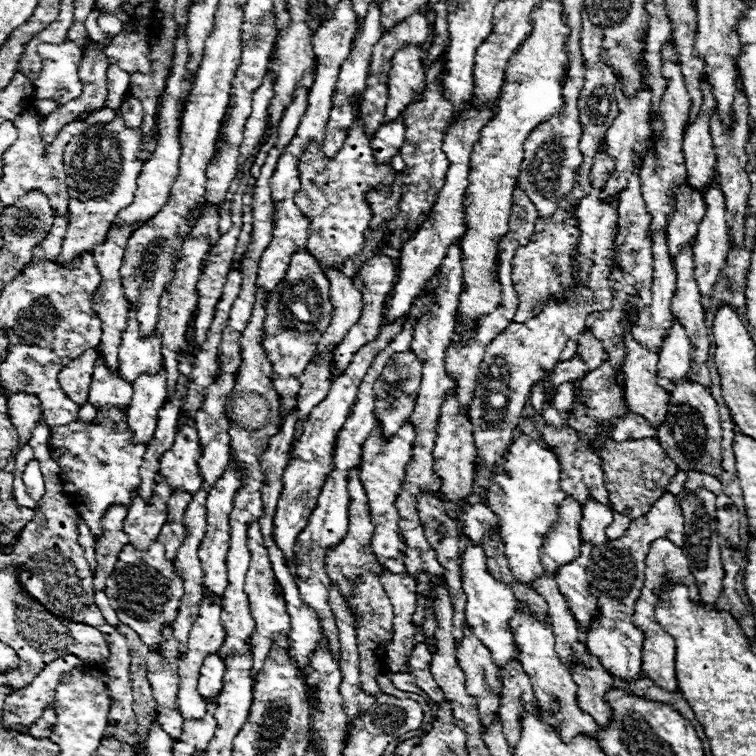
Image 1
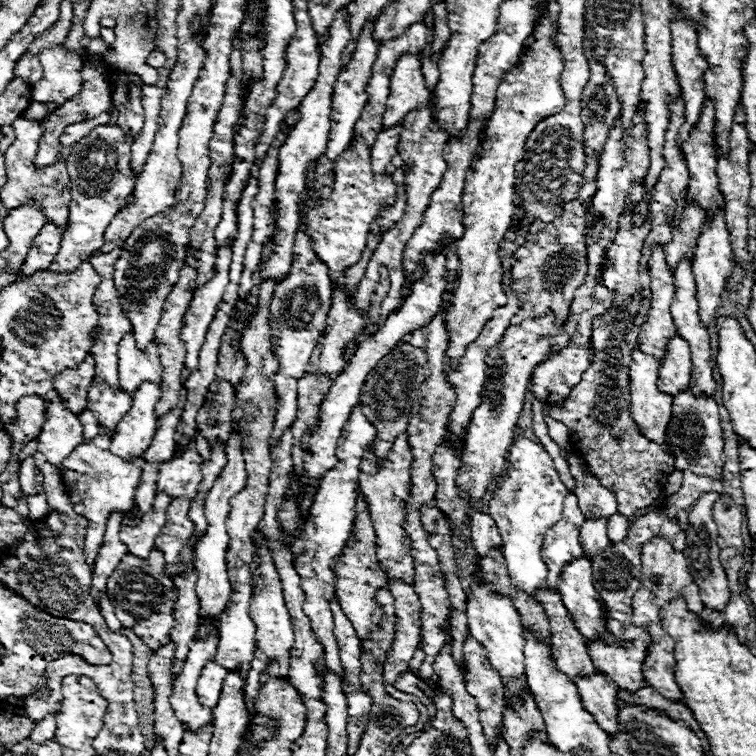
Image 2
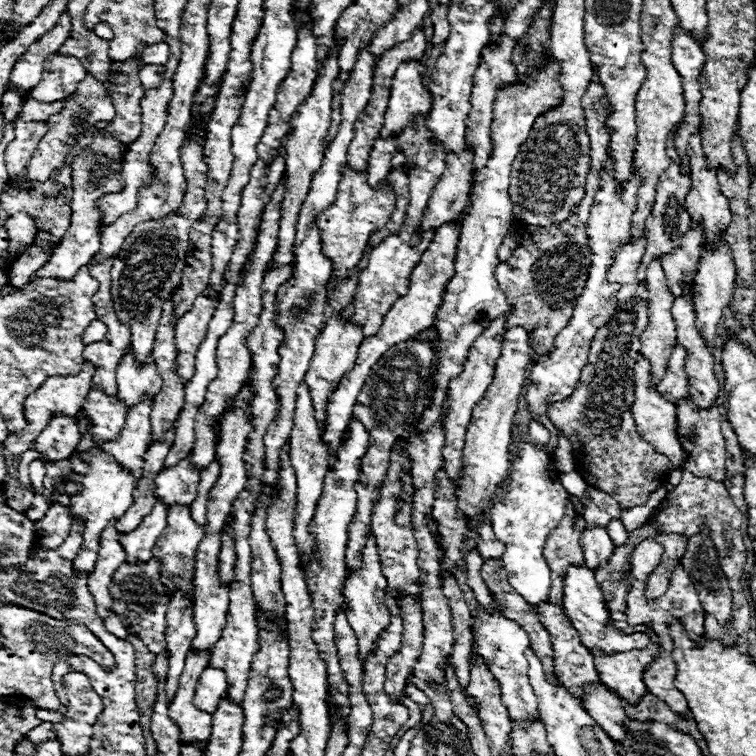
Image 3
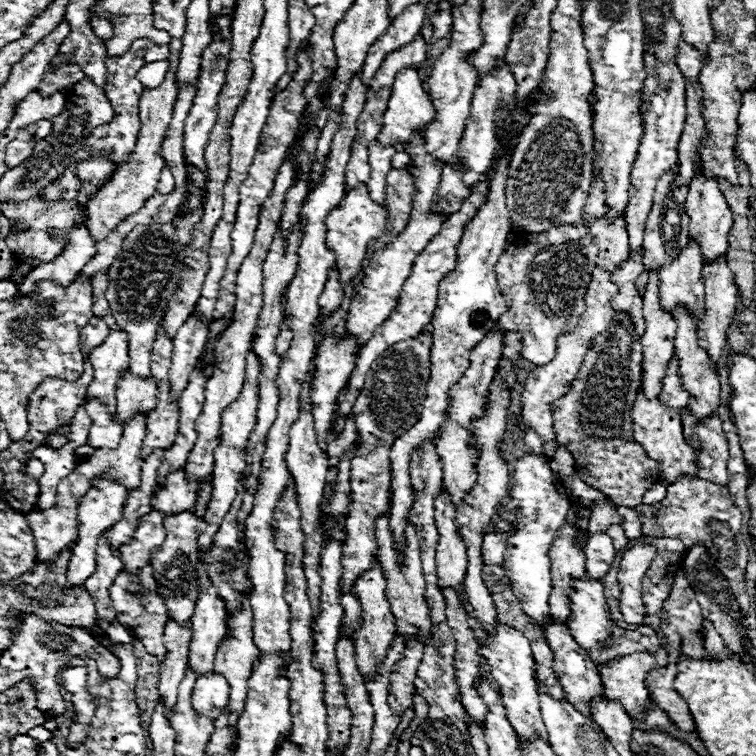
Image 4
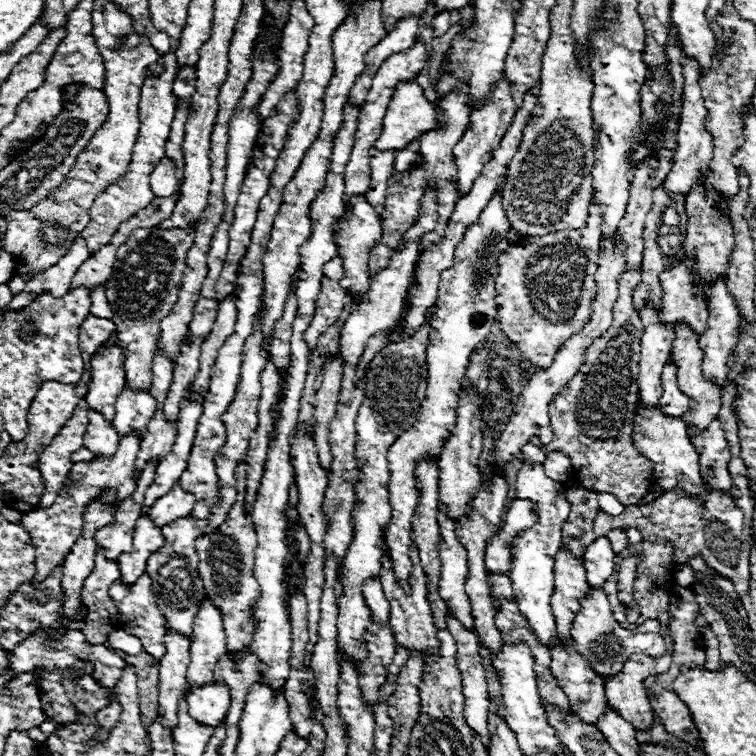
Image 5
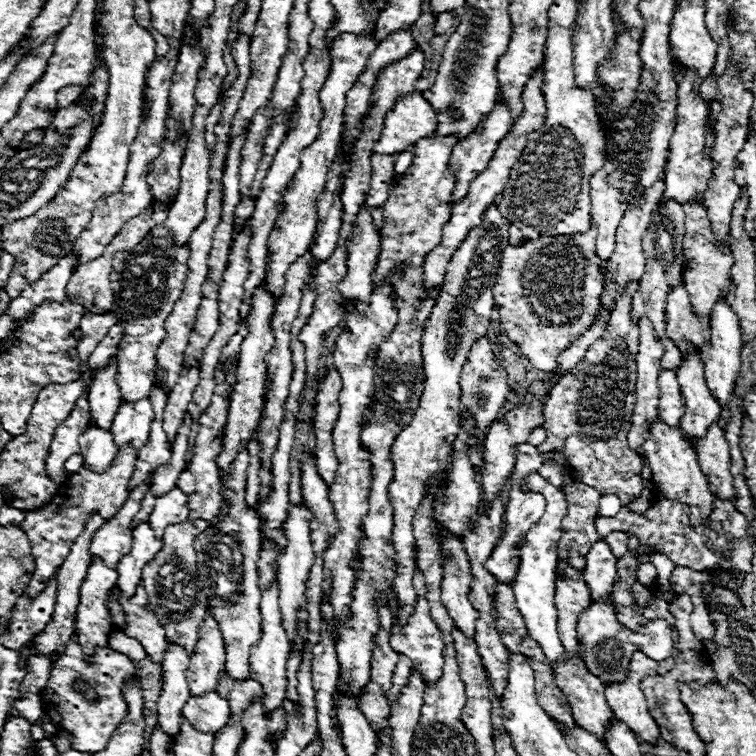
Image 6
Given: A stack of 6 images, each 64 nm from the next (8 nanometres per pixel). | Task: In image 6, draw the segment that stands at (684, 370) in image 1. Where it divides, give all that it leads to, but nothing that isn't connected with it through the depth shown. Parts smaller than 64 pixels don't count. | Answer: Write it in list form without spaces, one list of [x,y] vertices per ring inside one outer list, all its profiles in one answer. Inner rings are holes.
[[[662,370],[658,384],[660,384],[658,416],[668,426],[676,426],[680,422],[680,416],[684,416],[684,402],[682,402],[682,392],[678,386],[676,372]]]

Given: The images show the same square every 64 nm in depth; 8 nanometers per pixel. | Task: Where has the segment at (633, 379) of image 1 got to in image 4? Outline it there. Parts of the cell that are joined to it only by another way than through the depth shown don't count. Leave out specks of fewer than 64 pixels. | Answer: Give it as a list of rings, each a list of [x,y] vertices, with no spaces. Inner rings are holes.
[[[640,388],[638,396],[636,396],[636,404],[632,406],[632,420],[634,420],[634,438],[644,446],[644,450],[648,452],[650,458],[660,462],[660,482],[664,486],[676,482],[684,474],[696,476],[696,454],[684,442],[682,420],[676,410],[670,410],[668,406],[660,404],[658,398],[648,400]]]

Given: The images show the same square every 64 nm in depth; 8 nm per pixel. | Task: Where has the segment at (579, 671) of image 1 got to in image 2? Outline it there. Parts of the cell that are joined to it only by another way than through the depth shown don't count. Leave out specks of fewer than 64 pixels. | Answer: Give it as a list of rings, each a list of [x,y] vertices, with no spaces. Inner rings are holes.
[[[594,672],[592,676],[574,678],[578,686],[580,702],[584,710],[594,716],[594,720],[608,734],[616,734],[618,728],[618,706],[614,700],[618,698],[618,688],[612,684],[602,672]]]

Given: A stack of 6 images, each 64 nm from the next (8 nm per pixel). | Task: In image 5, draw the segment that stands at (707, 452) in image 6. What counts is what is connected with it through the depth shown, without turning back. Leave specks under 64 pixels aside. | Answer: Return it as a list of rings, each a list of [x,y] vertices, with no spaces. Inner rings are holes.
[[[712,420],[712,424],[704,432],[688,426],[688,436],[700,456],[702,480],[716,490],[728,492],[732,488],[732,478],[728,472],[730,448],[728,448],[728,440],[724,436],[720,420]]]

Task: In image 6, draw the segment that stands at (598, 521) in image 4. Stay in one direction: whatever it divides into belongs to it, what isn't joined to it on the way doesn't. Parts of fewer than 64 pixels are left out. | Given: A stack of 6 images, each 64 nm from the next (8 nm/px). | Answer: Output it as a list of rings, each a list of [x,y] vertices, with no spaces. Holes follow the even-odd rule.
[[[714,496],[714,510],[712,516],[700,524],[698,528],[690,526],[690,508],[686,504],[674,502],[674,500],[656,500],[652,508],[648,508],[646,514],[632,512],[630,508],[622,508],[618,516],[614,518],[596,518],[596,532],[600,532],[600,538],[604,538],[608,532],[620,530],[620,532],[636,532],[640,546],[648,544],[656,548],[658,552],[666,554],[676,566],[688,566],[694,570],[730,570],[736,572],[738,586],[744,584],[746,574],[752,568],[752,544],[748,542],[748,522],[746,518],[736,510],[736,506],[730,500],[720,500]]]

